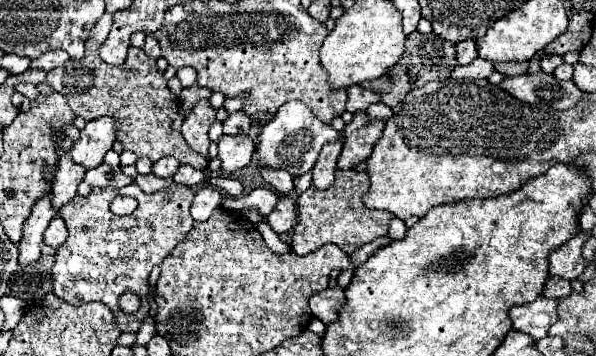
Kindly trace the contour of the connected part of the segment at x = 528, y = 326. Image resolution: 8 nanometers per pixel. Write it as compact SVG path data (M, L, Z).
M537 298L531 304L523 304L523 306L513 306L509 310L509 318L513 324L513 330L525 332L531 338L539 340L547 336L547 330L555 324L555 306L557 300L553 298Z

